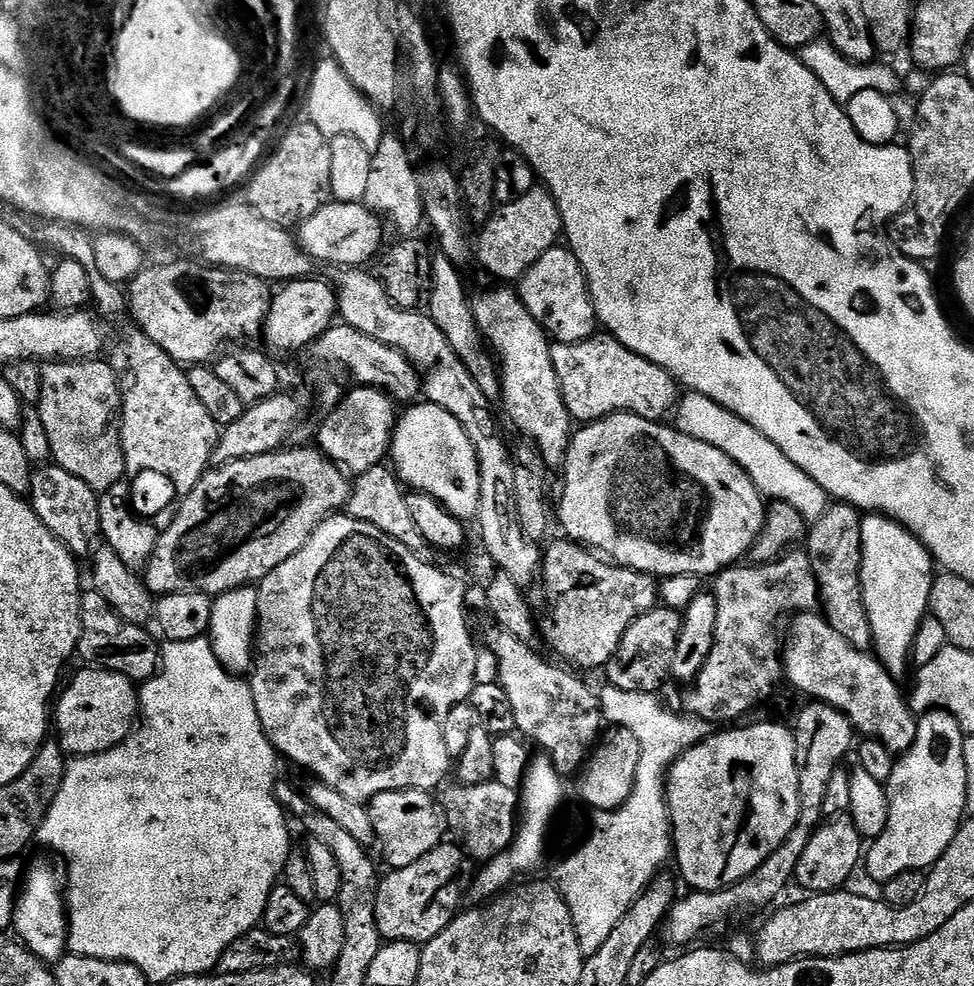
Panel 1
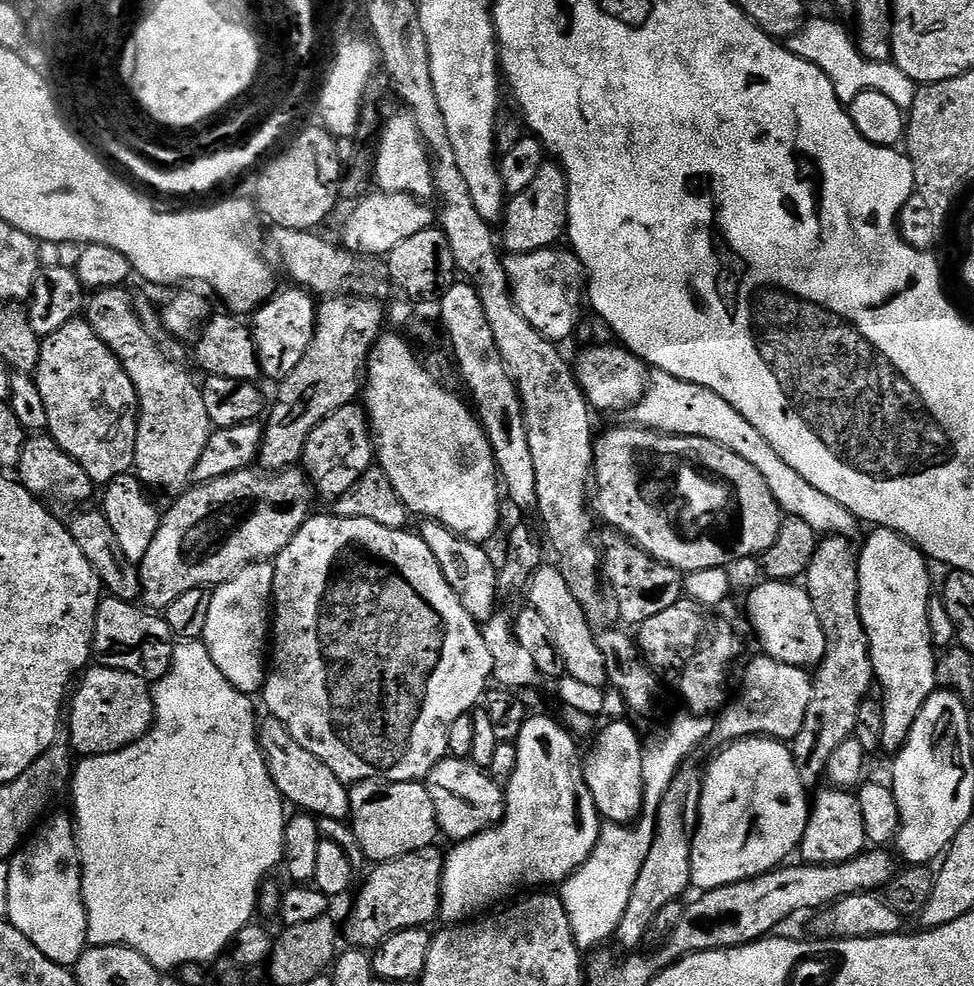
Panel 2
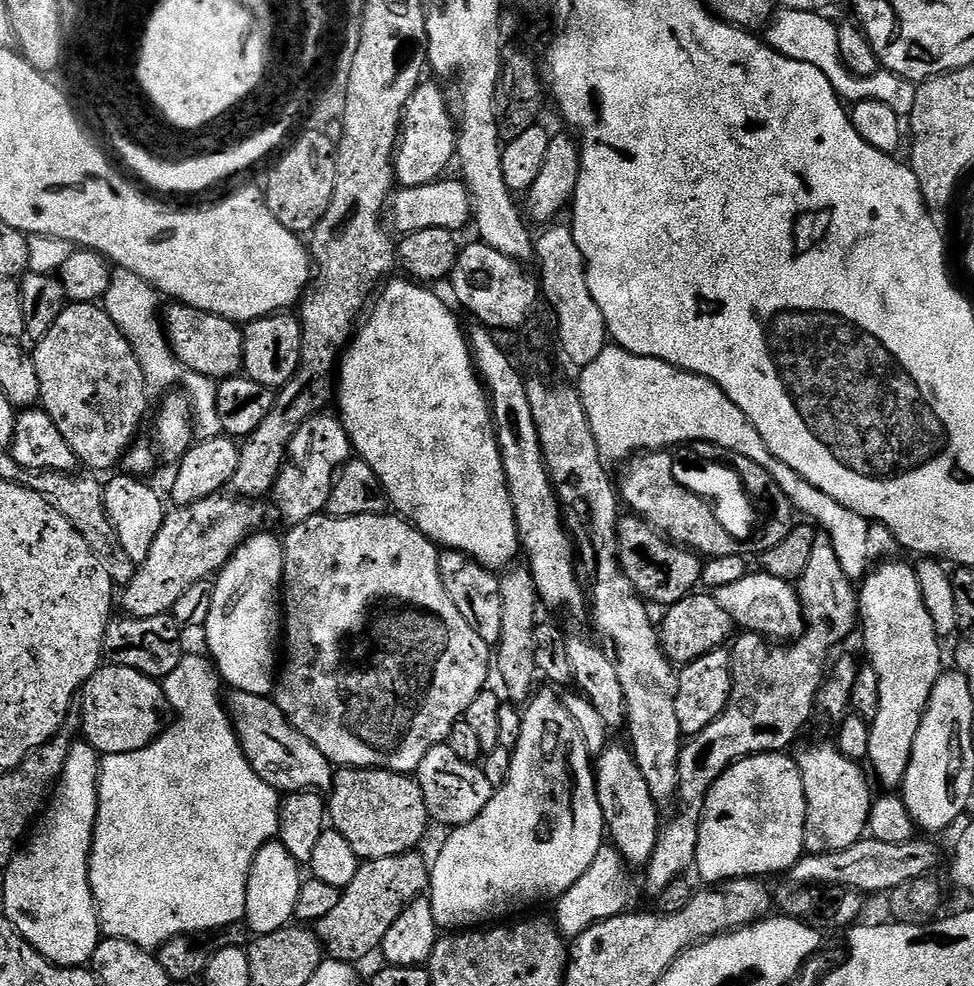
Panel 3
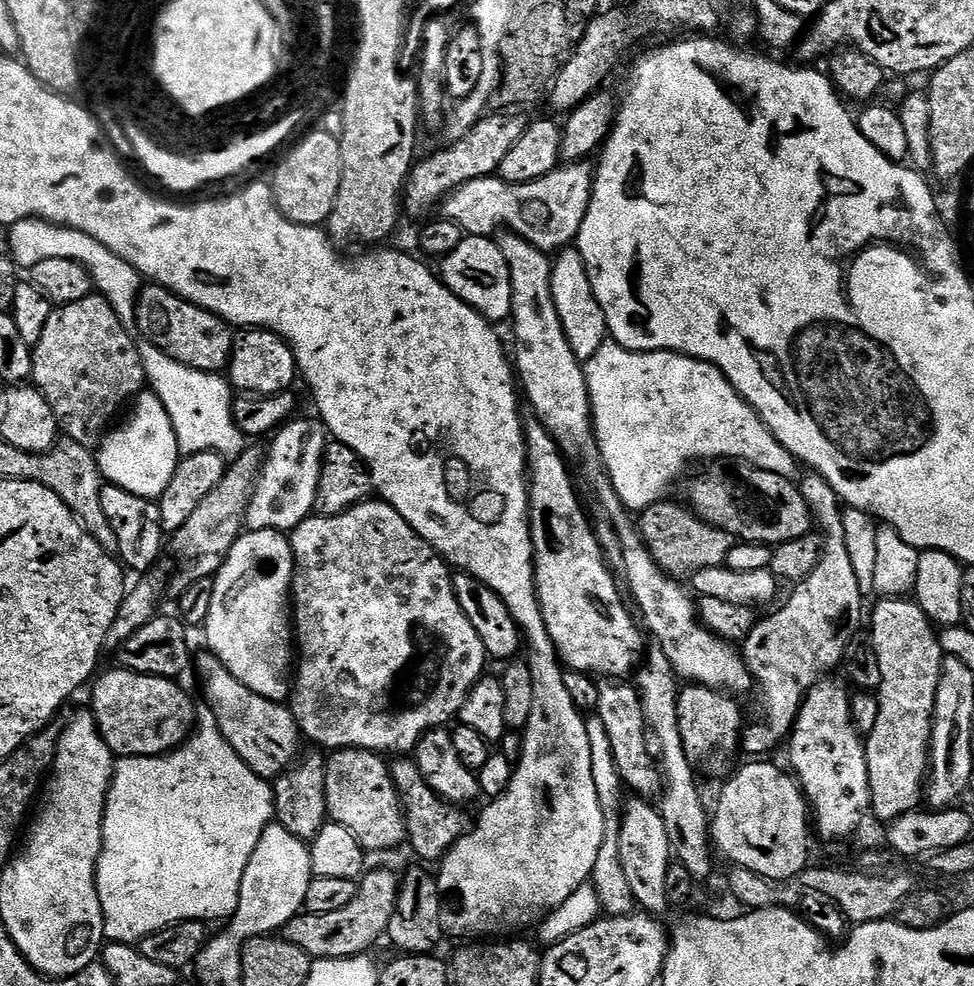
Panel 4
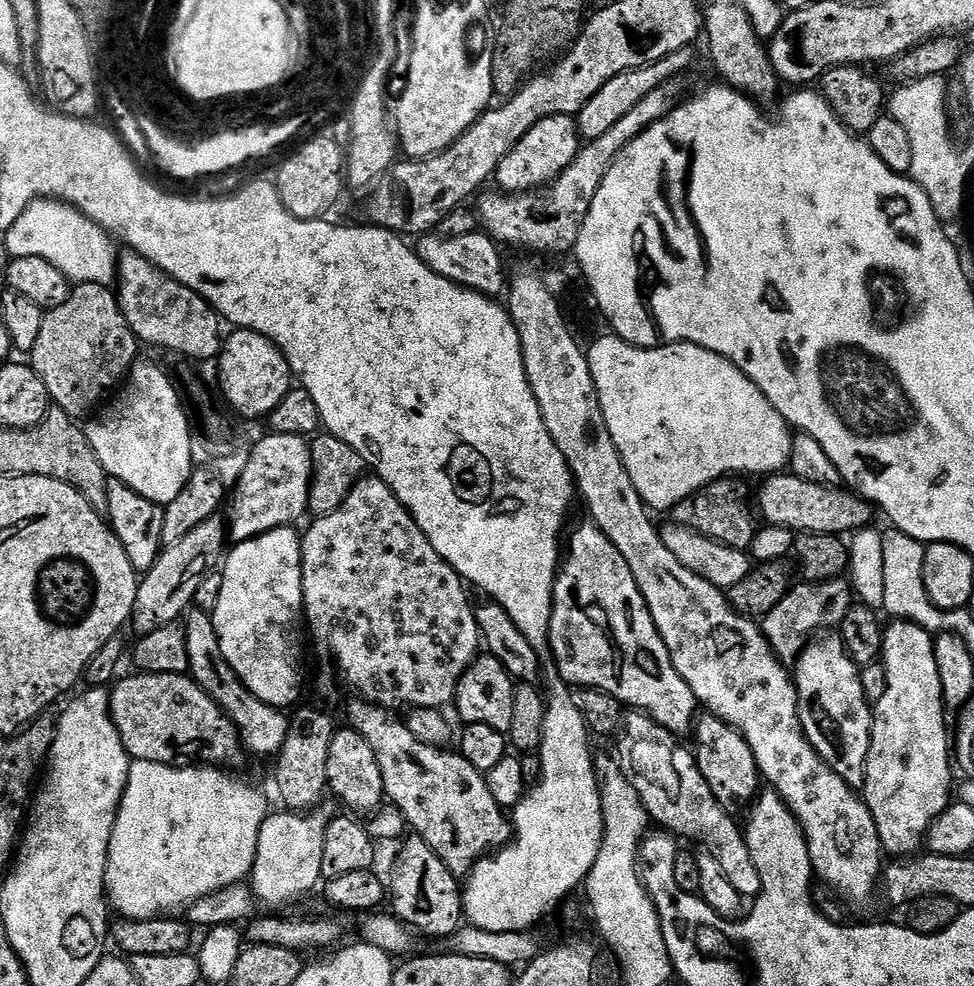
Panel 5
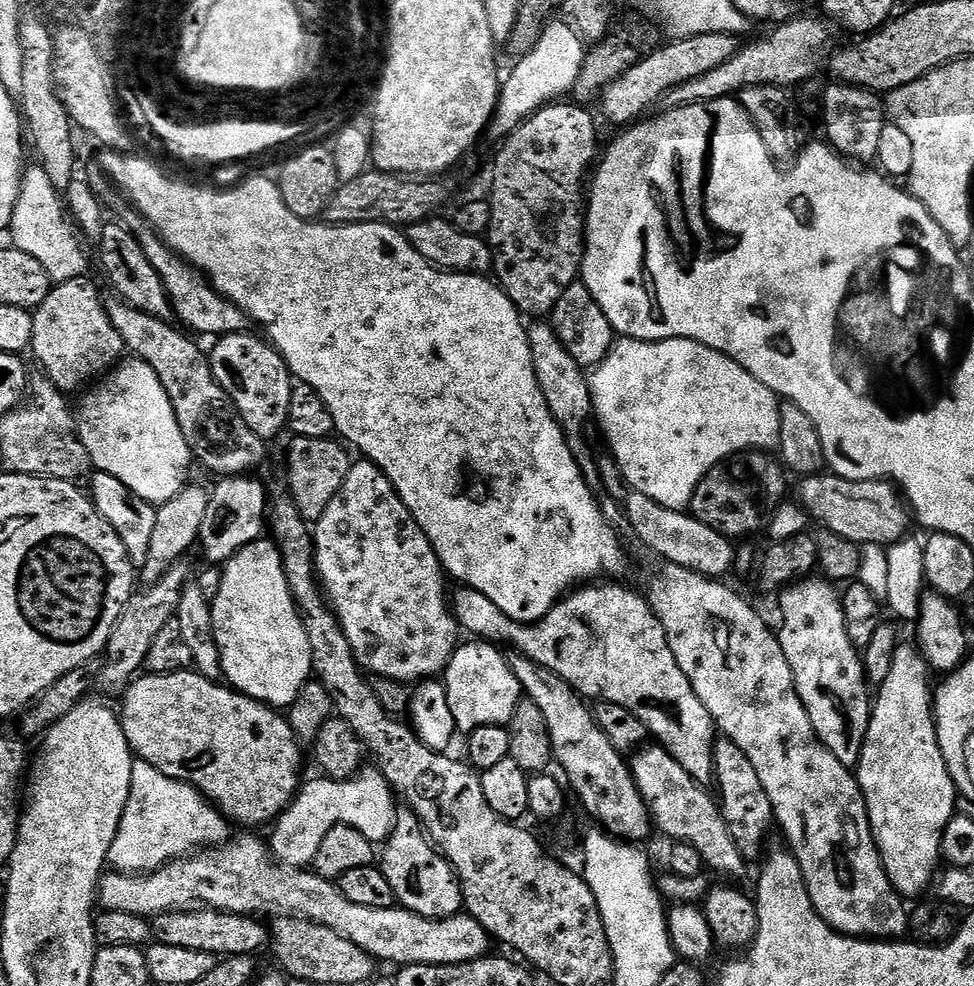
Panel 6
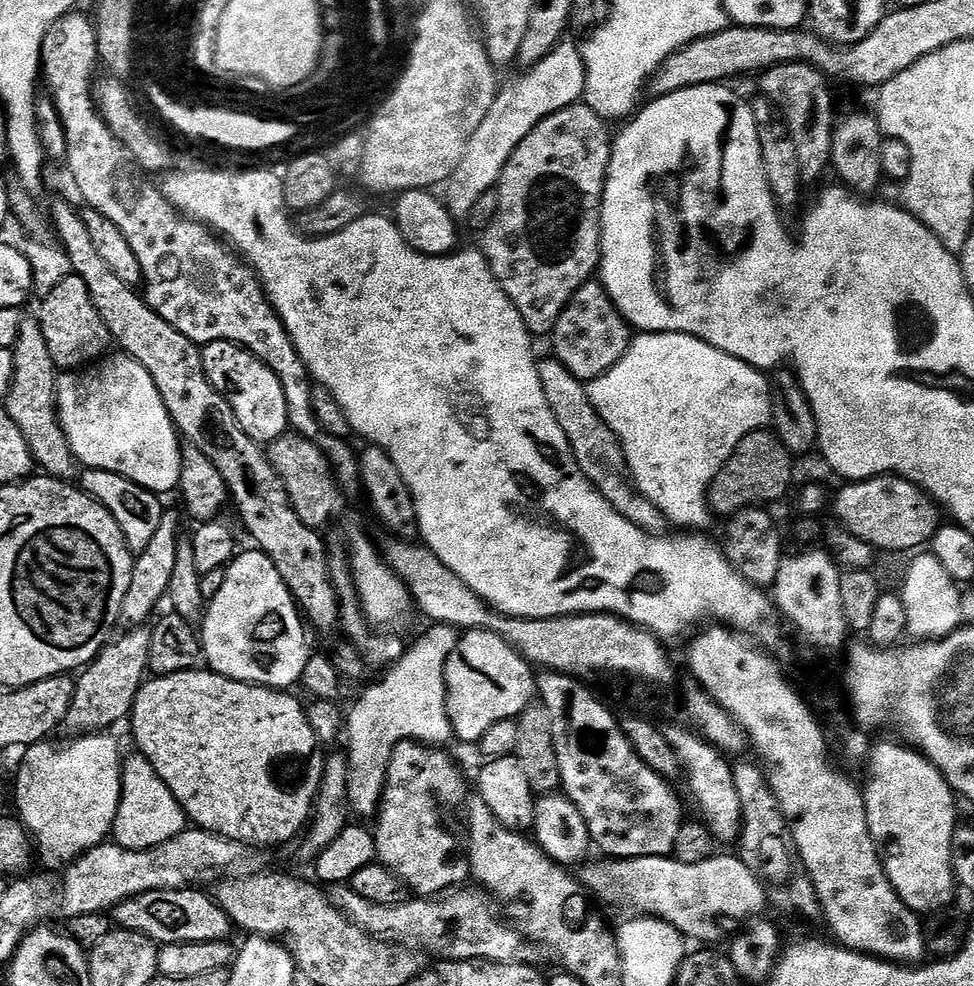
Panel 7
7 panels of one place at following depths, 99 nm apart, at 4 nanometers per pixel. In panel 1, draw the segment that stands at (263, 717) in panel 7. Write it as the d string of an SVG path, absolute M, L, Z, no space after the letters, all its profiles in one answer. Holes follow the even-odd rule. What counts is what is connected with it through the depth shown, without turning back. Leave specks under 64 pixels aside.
M95 666L81 667L81 672L68 684L68 689L59 697L54 708L54 728L60 731L58 743L65 753L73 757L94 756L97 752L109 752L111 748L116 748L123 744L124 740L138 724L140 715L140 698L137 685L129 676L123 676L117 672L111 672L105 668Z

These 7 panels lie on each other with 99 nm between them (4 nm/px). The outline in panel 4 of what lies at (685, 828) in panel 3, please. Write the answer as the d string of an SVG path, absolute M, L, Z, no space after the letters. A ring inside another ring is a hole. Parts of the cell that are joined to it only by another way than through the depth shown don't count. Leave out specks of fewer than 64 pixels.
M811 470L805 473L799 477L798 487L812 512L815 527L821 528L824 549L818 566L791 589L792 597L765 620L757 619L754 630L742 641L744 664L758 692L760 688L764 695L764 724L749 723L742 733L743 751L748 751L752 758L767 757L767 752L789 739L808 691L825 679L831 668L841 667L849 646L857 639L856 627L866 600L850 563L850 550L846 550L842 501L826 478Z

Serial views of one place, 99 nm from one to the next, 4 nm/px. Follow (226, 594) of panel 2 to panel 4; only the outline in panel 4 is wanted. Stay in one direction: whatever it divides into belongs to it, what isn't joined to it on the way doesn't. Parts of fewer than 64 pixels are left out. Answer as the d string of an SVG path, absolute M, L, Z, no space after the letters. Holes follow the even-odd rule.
M245 531L236 539L226 562L214 577L214 599L210 601L210 614L202 625L208 639L207 651L213 652L234 678L254 690L254 694L281 702L289 699L294 683L294 612L290 605L293 603L292 575L295 572L292 541L285 533Z

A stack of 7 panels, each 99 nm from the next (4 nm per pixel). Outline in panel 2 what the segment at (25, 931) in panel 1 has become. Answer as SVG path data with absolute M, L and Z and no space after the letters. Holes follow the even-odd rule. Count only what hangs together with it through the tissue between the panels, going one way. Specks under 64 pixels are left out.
M71 815L56 816L35 829L30 842L11 857L10 906L6 917L46 958L55 964L74 966L88 943L88 915L82 890L80 848L76 845L76 826Z

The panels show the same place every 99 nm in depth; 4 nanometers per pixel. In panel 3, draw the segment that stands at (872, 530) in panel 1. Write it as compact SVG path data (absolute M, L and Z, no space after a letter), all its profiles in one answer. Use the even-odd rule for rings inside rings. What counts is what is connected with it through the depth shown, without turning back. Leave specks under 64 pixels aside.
M884 562L881 568L873 567L858 592L864 644L872 659L869 660L870 666L878 674L880 695L878 714L870 721L872 733L867 763L872 764L877 778L888 790L899 789L907 778L918 726L928 709L934 682L938 682L942 671L942 640L936 635L930 610L926 610L916 569L911 563L892 563L896 562Z

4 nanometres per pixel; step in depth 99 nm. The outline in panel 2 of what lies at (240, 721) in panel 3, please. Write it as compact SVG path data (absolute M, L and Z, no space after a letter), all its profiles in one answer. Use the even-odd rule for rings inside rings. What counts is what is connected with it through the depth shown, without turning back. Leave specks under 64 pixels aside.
M271 718L265 721L265 724L263 721L259 725L258 739L264 757L268 760L270 778L274 778L274 786L278 786L280 795L301 813L311 814L320 820L347 821L352 815L348 797L349 785L341 782L338 774L334 774L334 770L330 770L330 766L326 766L322 758L314 758L310 750L294 742L294 738L290 738L290 730L286 730L282 722Z

